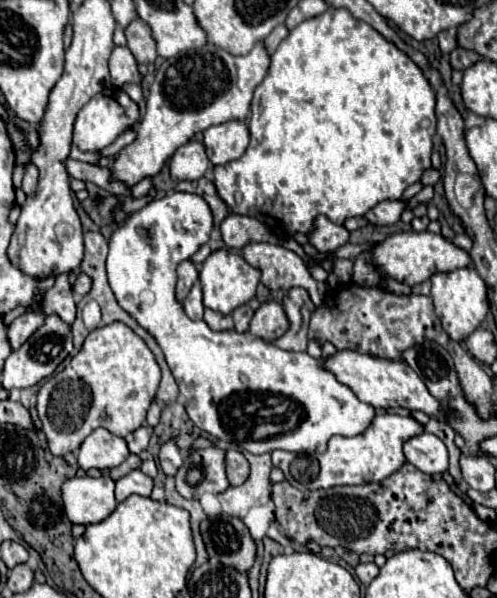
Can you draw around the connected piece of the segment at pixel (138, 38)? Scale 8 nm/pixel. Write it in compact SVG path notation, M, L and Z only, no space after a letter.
M136 17L126 27L126 39L128 39L128 49L134 53L138 63L154 63L158 53L156 53L156 41L152 37L148 23Z

